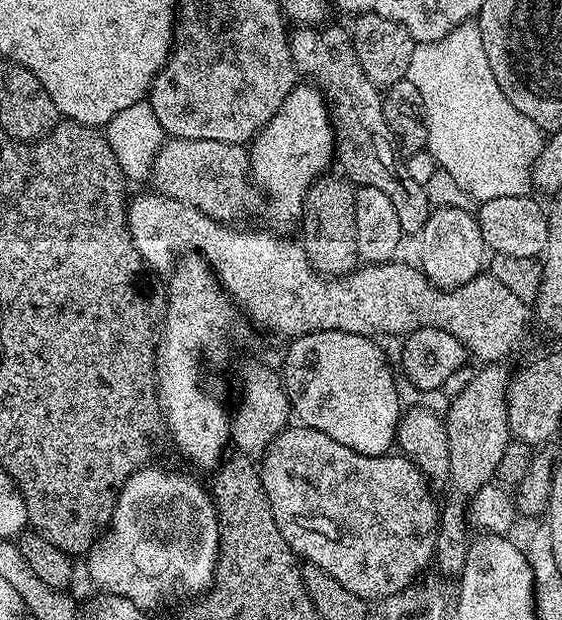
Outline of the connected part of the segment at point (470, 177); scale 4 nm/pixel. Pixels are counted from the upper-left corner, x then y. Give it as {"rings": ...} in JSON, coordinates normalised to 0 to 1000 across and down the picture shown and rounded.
{"rings":[[[851,32],[820,37],[799,56],[776,66],[740,71],[735,95],[728,95],[722,129],[742,140],[749,153],[753,179],[760,192],[760,245],[770,250],[779,271],[799,276],[806,289],[840,321],[858,327],[870,321],[906,321],[934,318],[947,310],[945,271],[963,250],[970,232],[968,210],[948,198],[948,192],[927,185],[906,160],[884,140],[870,94],[863,90],[863,69],[856,69],[856,44]]]}

